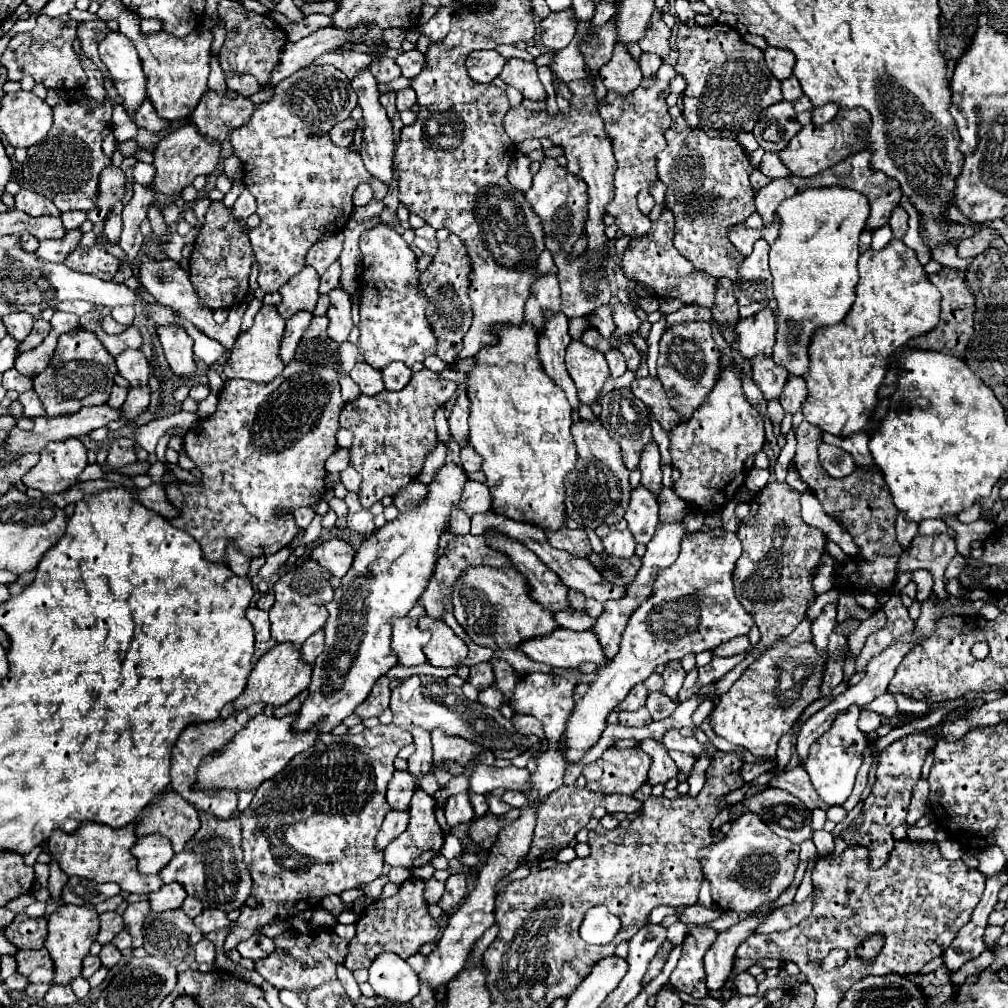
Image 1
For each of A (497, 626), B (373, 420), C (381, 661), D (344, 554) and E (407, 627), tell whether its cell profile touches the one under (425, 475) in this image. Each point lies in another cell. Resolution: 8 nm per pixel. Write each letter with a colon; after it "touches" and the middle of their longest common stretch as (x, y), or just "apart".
A: apart
B: touches (425, 457)
C: touches (434, 473)
D: apart
E: apart

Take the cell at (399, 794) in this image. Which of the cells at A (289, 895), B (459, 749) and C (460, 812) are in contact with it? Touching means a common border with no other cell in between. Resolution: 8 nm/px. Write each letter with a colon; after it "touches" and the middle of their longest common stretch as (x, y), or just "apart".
A: touches (386, 790)
B: apart
C: apart

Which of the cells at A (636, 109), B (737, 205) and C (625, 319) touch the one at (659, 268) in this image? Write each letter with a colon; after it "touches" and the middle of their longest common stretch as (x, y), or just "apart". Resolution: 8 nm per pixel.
A: touches (645, 235)
B: touches (681, 253)
C: apart

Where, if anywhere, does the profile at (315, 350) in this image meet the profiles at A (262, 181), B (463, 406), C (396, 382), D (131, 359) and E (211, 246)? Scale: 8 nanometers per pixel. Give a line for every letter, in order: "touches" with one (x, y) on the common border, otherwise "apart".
A: apart
B: apart
C: apart
D: apart
E: apart

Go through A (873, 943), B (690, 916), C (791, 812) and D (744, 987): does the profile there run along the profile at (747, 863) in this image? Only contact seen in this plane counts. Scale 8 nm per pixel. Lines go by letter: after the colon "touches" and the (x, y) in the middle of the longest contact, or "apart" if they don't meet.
A: apart
B: touches (719, 906)
C: touches (767, 825)
D: apart

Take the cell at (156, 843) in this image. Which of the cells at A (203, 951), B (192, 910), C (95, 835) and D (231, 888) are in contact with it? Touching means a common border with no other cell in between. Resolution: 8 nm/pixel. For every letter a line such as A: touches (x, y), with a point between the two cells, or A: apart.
A: apart
B: apart
C: touches (137, 861)
D: touches (167, 863)

